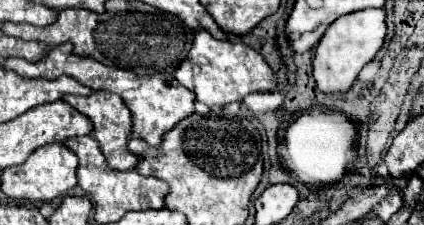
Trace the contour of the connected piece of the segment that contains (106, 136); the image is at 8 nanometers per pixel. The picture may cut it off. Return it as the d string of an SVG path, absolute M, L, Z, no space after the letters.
M93 92L91 96L63 96L61 100L65 100L69 106L73 106L75 110L79 110L81 114L85 114L91 120L91 124L93 124L91 136L97 138L109 168L113 168L113 170L133 170L135 168L137 156L127 150L127 140L131 134L131 112L117 94Z

